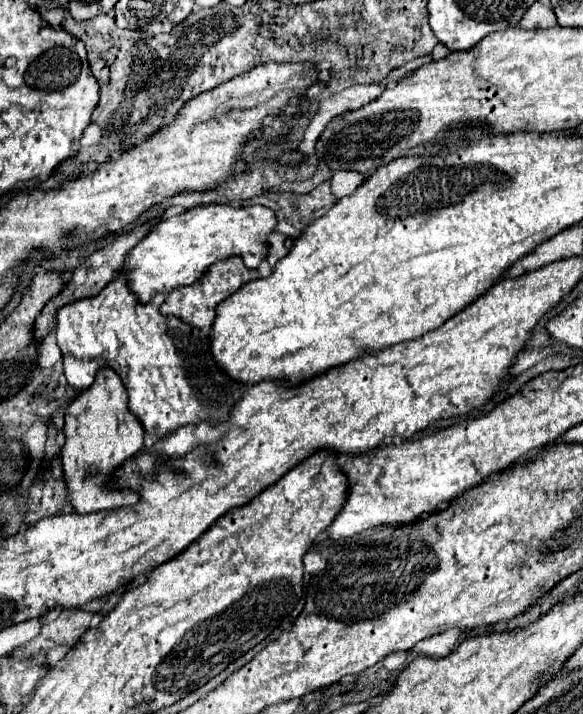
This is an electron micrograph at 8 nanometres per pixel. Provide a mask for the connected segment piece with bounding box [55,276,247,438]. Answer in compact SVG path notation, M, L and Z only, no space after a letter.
M117 276L109 286L105 286L97 296L83 298L73 304L67 304L57 312L57 346L63 352L63 372L69 382L69 386L77 390L85 390L95 382L95 374L101 368L113 368L129 394L129 410L147 434L153 434L157 438L165 438L171 432L175 432L181 426L187 424L221 424L229 420L231 408L239 402L243 392L247 390L245 384L239 384L237 380L231 380L213 360L209 338L211 328L201 330L189 324L183 324L179 320L163 318L159 312L159 306L163 304L165 296L153 296L147 304L139 304L137 298L129 292L127 282L123 276Z

